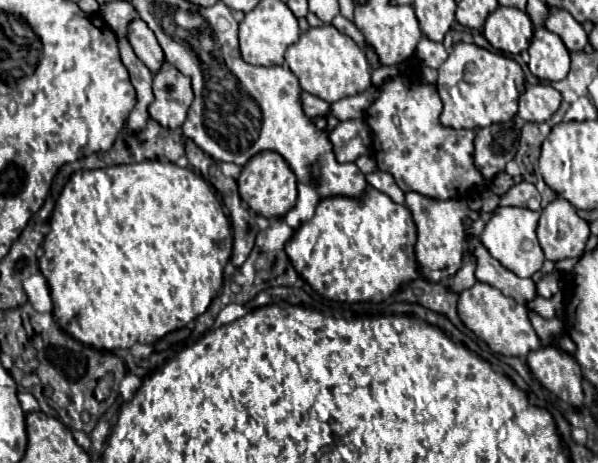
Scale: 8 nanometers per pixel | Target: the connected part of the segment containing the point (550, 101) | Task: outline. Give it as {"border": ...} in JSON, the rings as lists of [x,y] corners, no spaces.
{"border":[[[547,84],[527,86],[519,98],[519,116],[525,122],[545,122],[549,120],[561,104],[561,94]]]}

